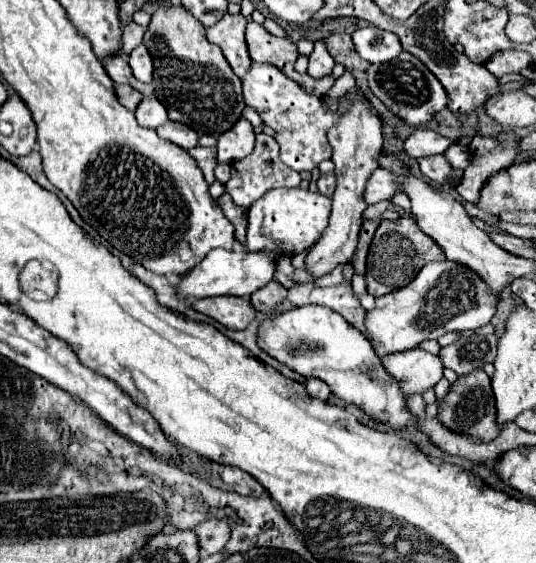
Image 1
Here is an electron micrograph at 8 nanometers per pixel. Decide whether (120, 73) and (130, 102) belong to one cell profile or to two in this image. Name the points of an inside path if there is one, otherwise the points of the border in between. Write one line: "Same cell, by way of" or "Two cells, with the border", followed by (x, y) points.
Two cells, with the border (114, 85), (128, 84), (129, 86), (131, 86), (131, 88), (134, 88), (135, 90), (141, 92), (141, 94), (143, 94), (144, 97)

